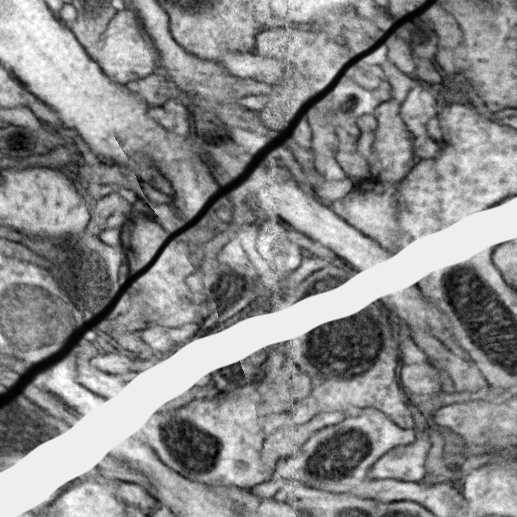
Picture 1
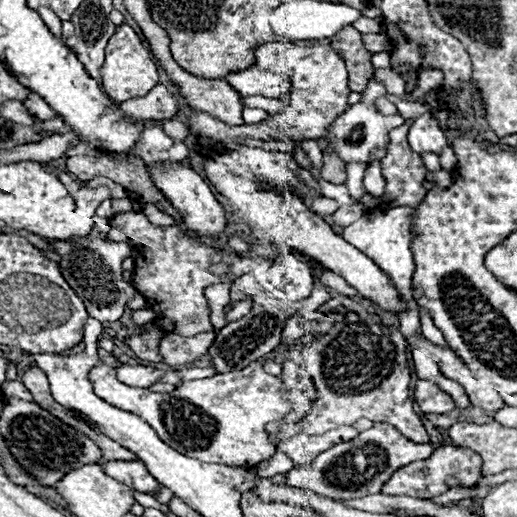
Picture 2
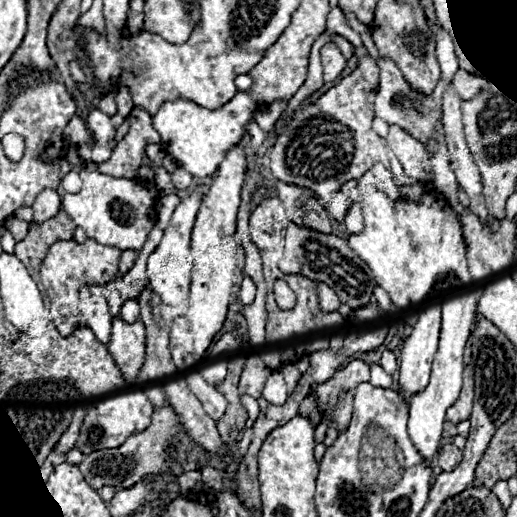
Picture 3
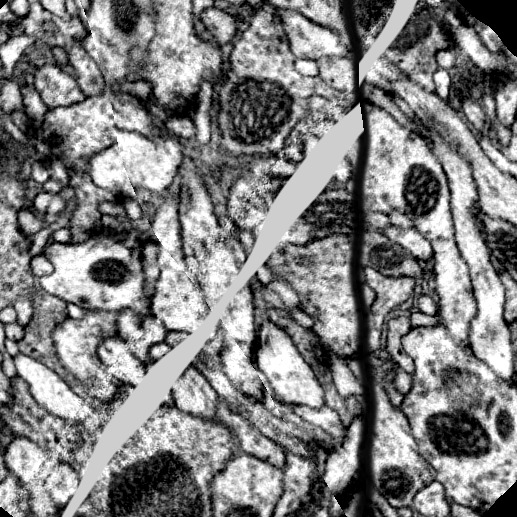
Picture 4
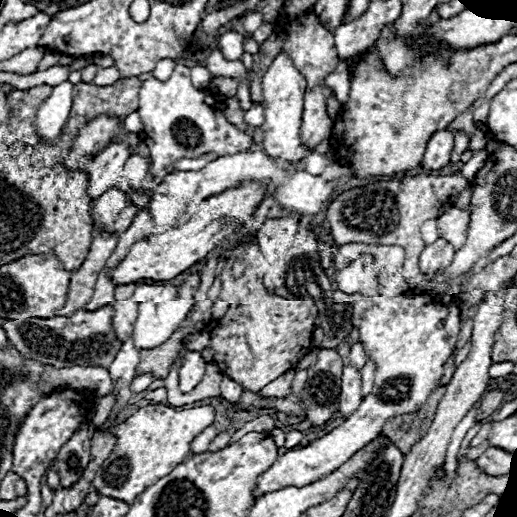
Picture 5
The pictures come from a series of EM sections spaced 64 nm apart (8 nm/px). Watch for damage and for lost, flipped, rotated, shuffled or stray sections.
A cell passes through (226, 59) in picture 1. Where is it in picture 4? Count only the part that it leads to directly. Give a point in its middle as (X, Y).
(126, 367)

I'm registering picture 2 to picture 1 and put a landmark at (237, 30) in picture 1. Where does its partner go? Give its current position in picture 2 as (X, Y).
(234, 44)

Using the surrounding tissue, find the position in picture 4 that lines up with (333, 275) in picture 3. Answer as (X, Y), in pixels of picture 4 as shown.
(347, 223)

